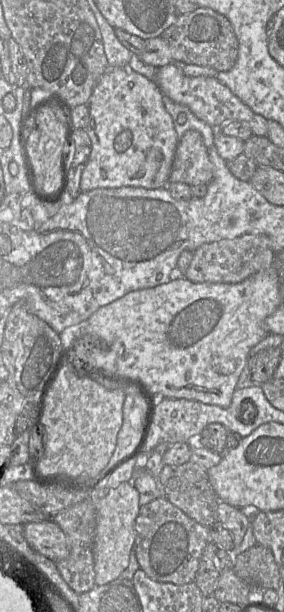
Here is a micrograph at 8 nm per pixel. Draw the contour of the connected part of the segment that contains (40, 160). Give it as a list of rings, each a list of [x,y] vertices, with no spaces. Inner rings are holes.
[[[56,105],[42,108],[27,143],[37,190],[46,198],[60,191],[60,164],[65,144],[65,120]]]

